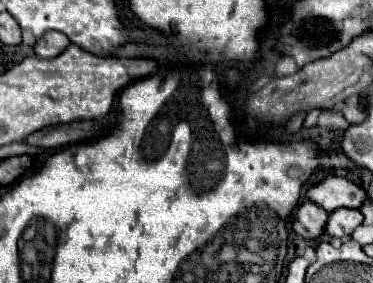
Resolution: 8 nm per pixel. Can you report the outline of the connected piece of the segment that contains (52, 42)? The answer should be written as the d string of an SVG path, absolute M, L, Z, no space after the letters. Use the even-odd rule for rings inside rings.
M51 30L51 32L47 32L43 38L37 40L37 44L35 44L35 54L37 54L39 58L55 58L55 56L59 56L69 44L71 44L71 42L69 42L69 38L67 38L65 34L59 34L59 32Z

